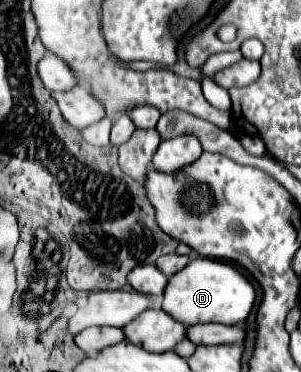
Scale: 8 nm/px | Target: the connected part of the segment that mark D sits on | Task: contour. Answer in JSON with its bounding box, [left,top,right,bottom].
[163,258,255,326]

